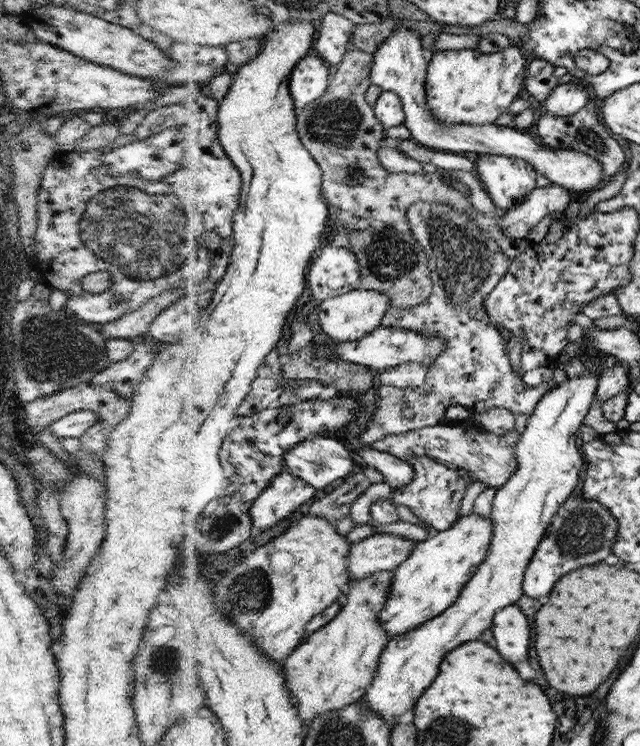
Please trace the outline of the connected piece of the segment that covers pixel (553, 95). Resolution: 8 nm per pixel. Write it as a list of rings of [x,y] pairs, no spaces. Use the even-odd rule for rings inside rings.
[[[583,83],[558,84],[540,102],[540,112],[548,112],[552,116],[570,116],[580,111],[591,97],[590,90]]]

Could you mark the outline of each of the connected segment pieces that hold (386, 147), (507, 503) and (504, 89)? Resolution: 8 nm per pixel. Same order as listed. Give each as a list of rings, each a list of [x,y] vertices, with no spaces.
[[[390,138],[384,140],[379,156],[384,167],[393,174],[419,174],[419,172],[432,172],[438,170],[436,166],[415,160],[406,155],[400,148],[397,140]]]
[[[588,350],[583,357],[586,369],[578,377],[566,379],[563,383],[556,385],[548,394],[542,396],[541,402],[537,404],[533,415],[530,416],[525,431],[519,435],[517,442],[517,459],[518,468],[514,474],[510,475],[510,480],[506,484],[495,490],[491,510],[491,520],[494,524],[494,534],[490,541],[489,554],[486,555],[485,562],[477,568],[473,578],[465,584],[464,590],[457,603],[449,610],[442,612],[437,619],[424,624],[414,632],[403,635],[399,640],[392,640],[386,647],[386,652],[382,657],[381,667],[378,675],[372,683],[372,686],[366,691],[366,700],[374,712],[382,714],[390,722],[390,726],[398,726],[400,722],[414,717],[414,714],[408,714],[410,710],[416,708],[418,698],[424,696],[424,692],[434,684],[434,678],[438,674],[438,666],[448,655],[450,650],[460,647],[462,644],[469,643],[470,640],[480,640],[481,636],[488,631],[493,625],[494,616],[505,607],[517,604],[518,600],[524,596],[524,578],[525,572],[529,568],[534,554],[537,552],[538,544],[545,538],[546,531],[549,530],[550,523],[556,518],[562,503],[570,498],[574,488],[578,486],[580,478],[578,474],[584,468],[584,461],[580,448],[576,444],[576,434],[578,426],[582,426],[582,420],[587,415],[589,408],[592,406],[592,400],[597,394],[597,386],[600,382],[602,370],[612,363],[616,358],[604,353],[594,353],[595,350]]]
[[[514,42],[512,46],[504,48],[502,52],[486,53],[478,49],[464,48],[433,53],[429,66],[427,92],[434,116],[444,125],[492,124],[492,122],[496,122],[496,118],[510,106],[514,99],[518,98],[518,92],[522,90],[526,62],[516,47],[520,47],[520,45]]]

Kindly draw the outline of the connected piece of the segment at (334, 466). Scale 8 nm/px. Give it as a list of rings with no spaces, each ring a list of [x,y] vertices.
[[[328,433],[306,439],[285,456],[286,467],[294,475],[308,481],[317,489],[326,488],[340,478],[348,478],[354,473],[354,468],[358,466],[358,462],[352,458],[352,452],[344,446],[338,436]]]

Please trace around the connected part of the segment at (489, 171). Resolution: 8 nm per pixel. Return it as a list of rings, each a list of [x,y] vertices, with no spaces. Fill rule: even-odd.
[[[479,154],[476,172],[494,205],[504,211],[516,208],[537,188],[537,170],[520,158]]]

